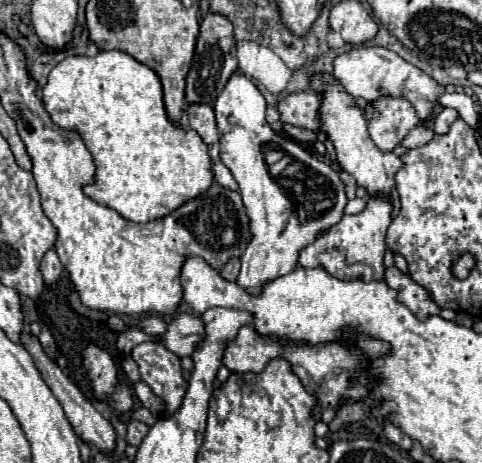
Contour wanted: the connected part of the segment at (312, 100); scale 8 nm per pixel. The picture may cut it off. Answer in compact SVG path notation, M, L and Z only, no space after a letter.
M297 91L279 99L277 111L283 123L305 127L311 131L319 131L319 95L313 91Z

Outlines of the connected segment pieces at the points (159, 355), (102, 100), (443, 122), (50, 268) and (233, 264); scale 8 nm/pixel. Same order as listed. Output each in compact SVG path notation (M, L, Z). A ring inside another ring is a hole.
M141 343L131 351L133 361L139 367L141 381L151 387L151 391L163 401L161 417L177 413L185 397L189 383L183 379L181 359L167 351L161 343Z
M101 51L95 57L67 57L53 67L43 87L43 105L53 123L63 129L77 129L95 159L95 183L85 187L85 195L115 209L133 223L163 219L191 199L201 197L213 183L213 161L209 145L193 129L175 125L163 103L163 85L157 73L121 51Z
M445 107L445 109L435 117L435 133L437 133L437 135L447 133L447 131L449 131L449 127L451 127L451 123L453 123L457 117L459 117L459 115L457 115L457 111L455 111L455 109Z
M49 249L41 261L41 273L43 273L43 279L45 283L49 285L55 285L57 279L61 277L61 271L63 271L63 265L55 253L55 249Z
M233 257L233 259L221 269L221 275L223 275L225 279L229 279L229 281L235 281L237 275L239 275L239 267L241 267L239 257Z

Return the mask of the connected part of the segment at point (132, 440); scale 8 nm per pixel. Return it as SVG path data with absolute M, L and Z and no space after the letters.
M141 421L131 423L131 425L127 427L127 443L139 447L139 443L143 441L143 437L145 437L147 431L149 431L149 427L147 427L145 423L141 423Z

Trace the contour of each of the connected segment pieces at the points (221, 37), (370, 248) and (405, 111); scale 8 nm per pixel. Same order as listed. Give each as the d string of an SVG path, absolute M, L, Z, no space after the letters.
M205 11L199 23L199 37L195 45L195 57L187 75L187 101L189 103L207 103L213 105L221 89L225 87L229 75L237 69L237 55L235 55L235 35L231 21L213 11Z
M385 193L369 195L367 207L357 215L343 215L343 219L331 227L325 235L319 235L311 245L307 245L299 255L301 267L323 265L337 279L363 279L375 281L383 279L383 253L385 253L385 233L391 223L391 199Z
M381 95L363 107L365 119L369 123L369 135L373 143L383 151L391 153L401 141L421 125L413 105L401 97Z

